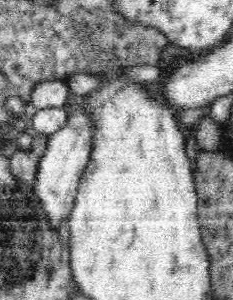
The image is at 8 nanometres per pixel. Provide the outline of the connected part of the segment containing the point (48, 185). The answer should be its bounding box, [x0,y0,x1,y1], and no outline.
[32,111,93,227]

